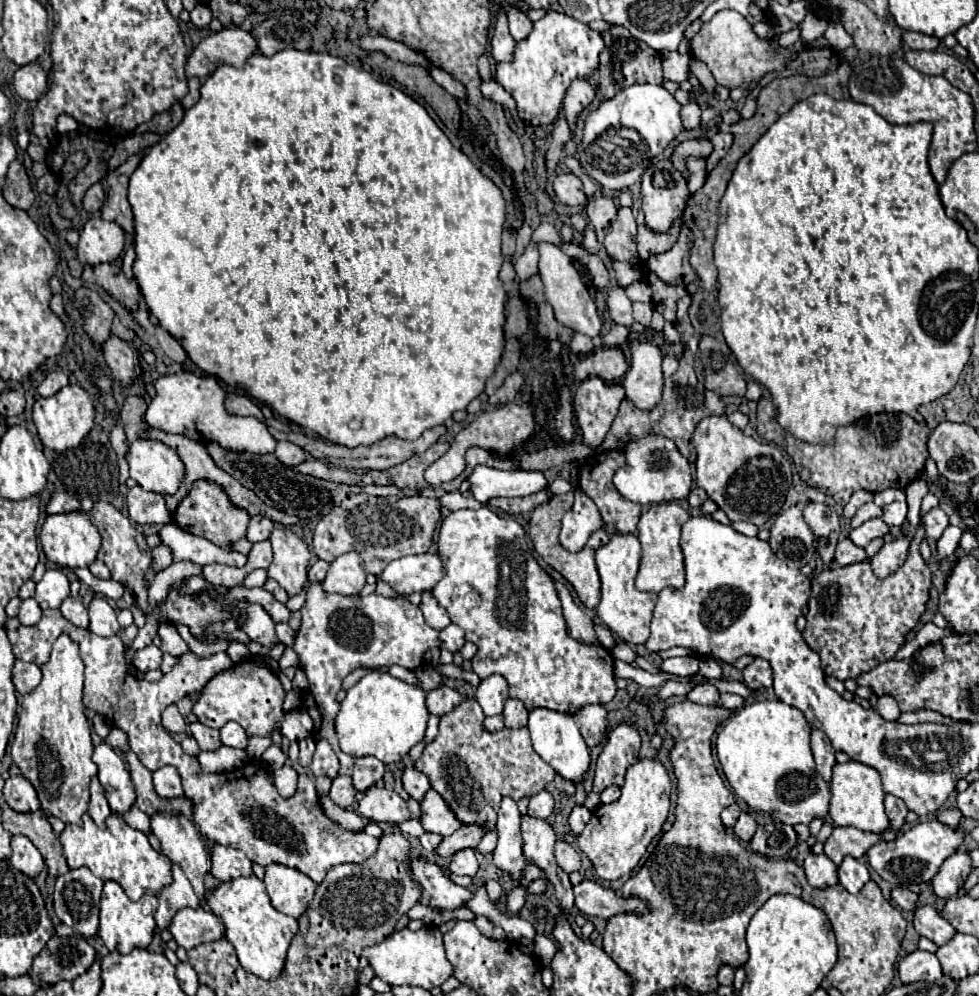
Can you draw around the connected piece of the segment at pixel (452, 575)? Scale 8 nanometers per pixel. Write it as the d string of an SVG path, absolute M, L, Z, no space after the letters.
M487 507L477 511L461 509L449 513L441 523L439 557L445 563L445 577L431 589L449 619L465 631L465 639L477 645L477 655L471 659L473 671L485 679L489 675L503 675L509 683L509 697L523 701L525 709L553 709L561 713L577 713L591 703L609 703L615 697L613 655L599 645L587 645L569 635L561 601L553 589L551 577L535 561L523 527L513 519L503 519Z

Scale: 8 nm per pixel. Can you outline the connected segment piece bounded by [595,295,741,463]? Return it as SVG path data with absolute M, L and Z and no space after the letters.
M691 295L683 297L679 301L679 309L677 309L677 321L675 321L675 327L677 331L681 333L681 339L683 339L683 345L687 347L683 357L679 359L679 369L669 377L665 379L665 391L663 391L663 399L661 403L649 411L649 413L643 413L641 409L637 409L629 399L623 399L621 401L621 407L619 407L619 413L609 429L609 433L605 435L603 443L595 449L595 451L609 451L609 449L621 449L621 443L629 443L629 441L637 441L649 433L655 433L655 435L663 435L667 439L671 439L679 451L689 459L689 463L695 463L695 447L691 445L691 439L693 439L693 431L697 427L697 423L703 419L703 417L709 417L709 415L725 415L725 405L727 403L735 403L739 405L741 403L741 397L737 395L727 395L727 397L721 397L721 395L715 395L711 391L707 391L695 377L695 369L693 369L693 357L695 357L695 351L697 351L697 343L701 339L701 335L693 329L689 317L687 317L687 309L691 305Z

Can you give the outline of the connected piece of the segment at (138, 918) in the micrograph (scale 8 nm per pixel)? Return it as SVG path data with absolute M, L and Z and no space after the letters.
M105 881L103 897L101 897L101 925L99 925L99 937L103 939L105 947L109 951L129 953L131 949L147 949L153 941L155 931L155 911L157 911L157 897L145 895L139 901L131 901L121 885L115 881Z

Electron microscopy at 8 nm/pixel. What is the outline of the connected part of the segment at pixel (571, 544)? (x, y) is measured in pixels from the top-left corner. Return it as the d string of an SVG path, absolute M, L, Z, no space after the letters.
M575 489L575 503L561 521L559 543L567 551L577 553L583 549L589 535L593 531L601 529L601 525L603 525L603 519L599 515L595 503L581 489Z

